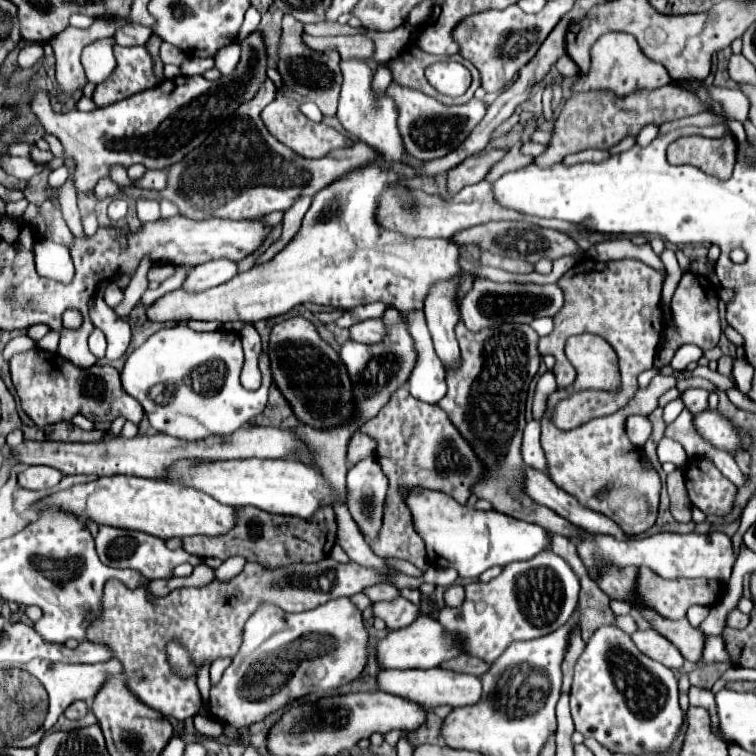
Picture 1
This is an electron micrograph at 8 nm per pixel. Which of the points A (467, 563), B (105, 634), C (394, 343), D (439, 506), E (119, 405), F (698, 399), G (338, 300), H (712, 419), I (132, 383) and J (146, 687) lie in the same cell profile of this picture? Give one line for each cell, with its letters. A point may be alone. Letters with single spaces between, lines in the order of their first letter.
A D
B J
C
E
F
G
H
I

